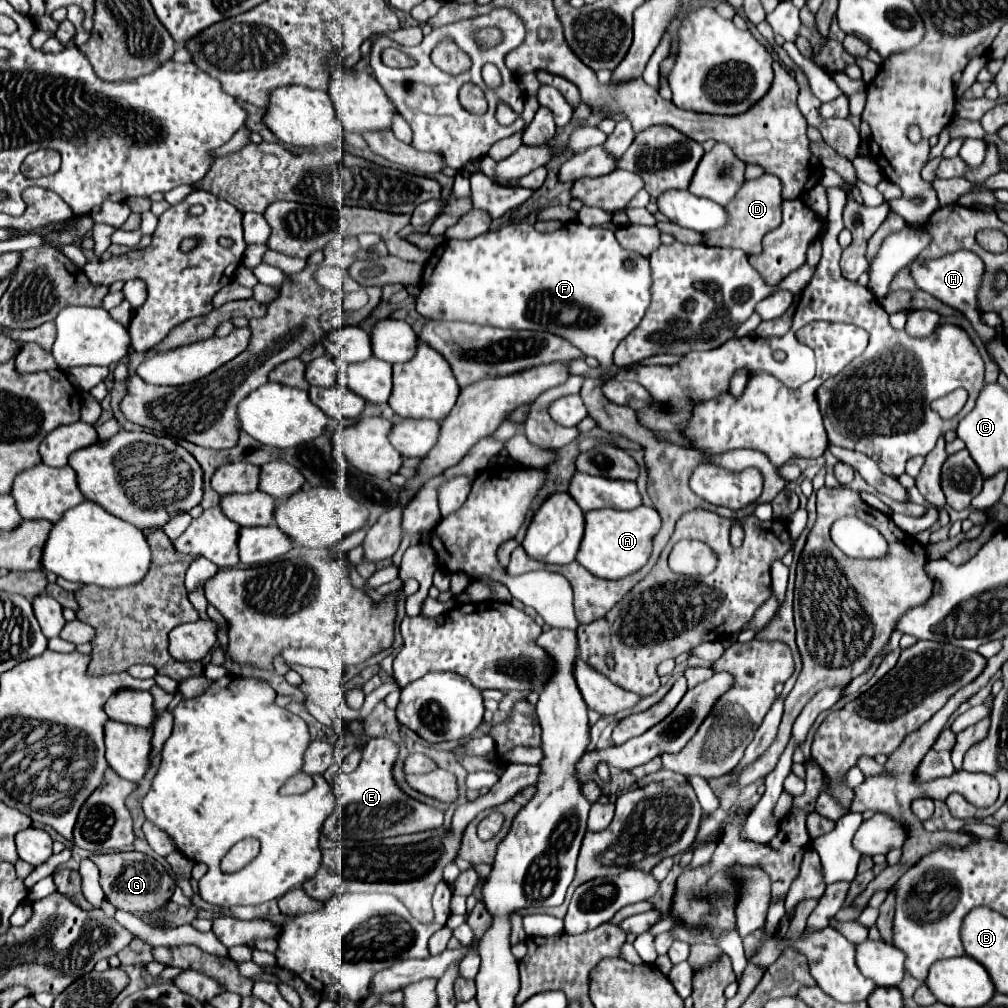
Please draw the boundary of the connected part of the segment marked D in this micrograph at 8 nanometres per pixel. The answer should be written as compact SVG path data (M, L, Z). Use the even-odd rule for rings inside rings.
M762 175L758 179L746 181L740 187L740 193L736 193L736 199L732 199L732 205L724 205L724 209L728 213L728 225L724 225L724 229L716 229L712 233L702 233L704 245L734 247L734 249L742 249L746 255L758 255L762 251L762 237L768 231L776 229L782 221L780 189L782 189L780 179L774 175Z

